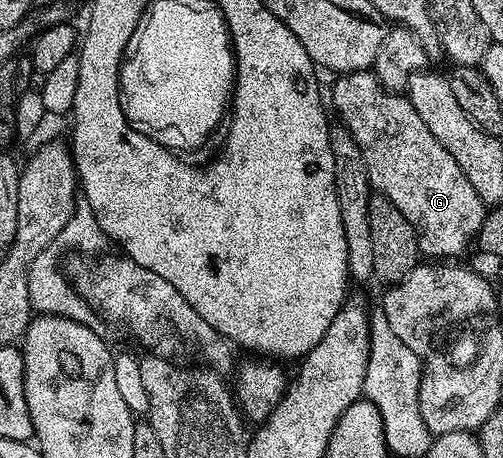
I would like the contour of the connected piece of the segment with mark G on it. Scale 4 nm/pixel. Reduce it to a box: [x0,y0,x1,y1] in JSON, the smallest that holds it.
[333,69,487,260]

